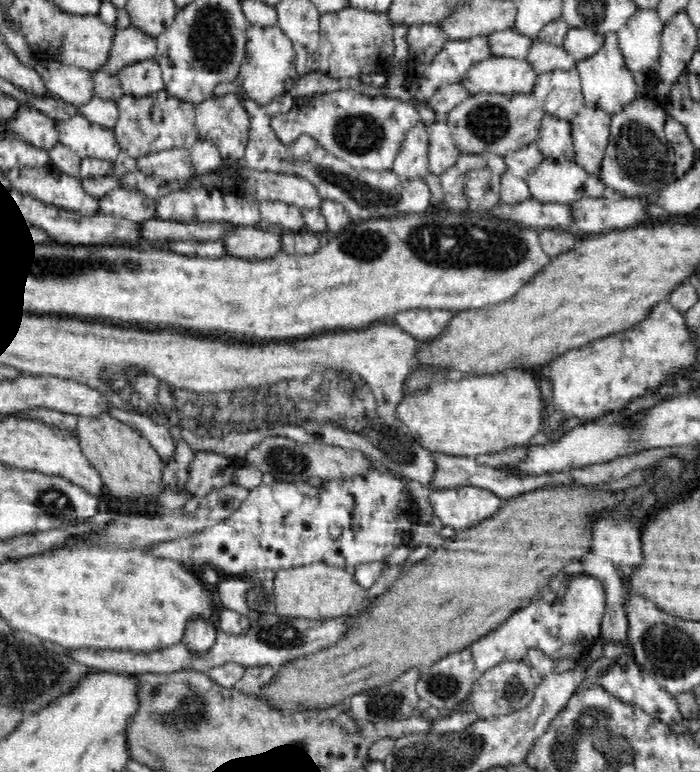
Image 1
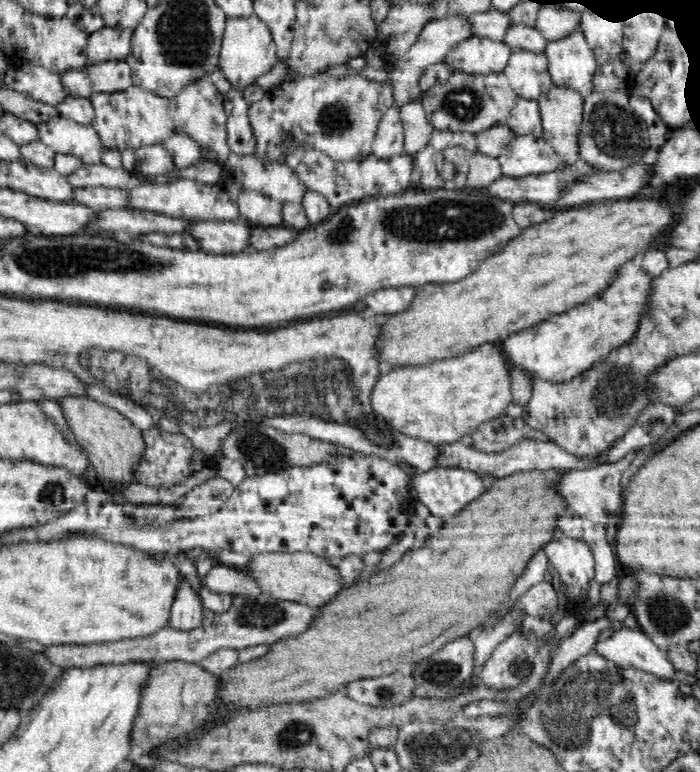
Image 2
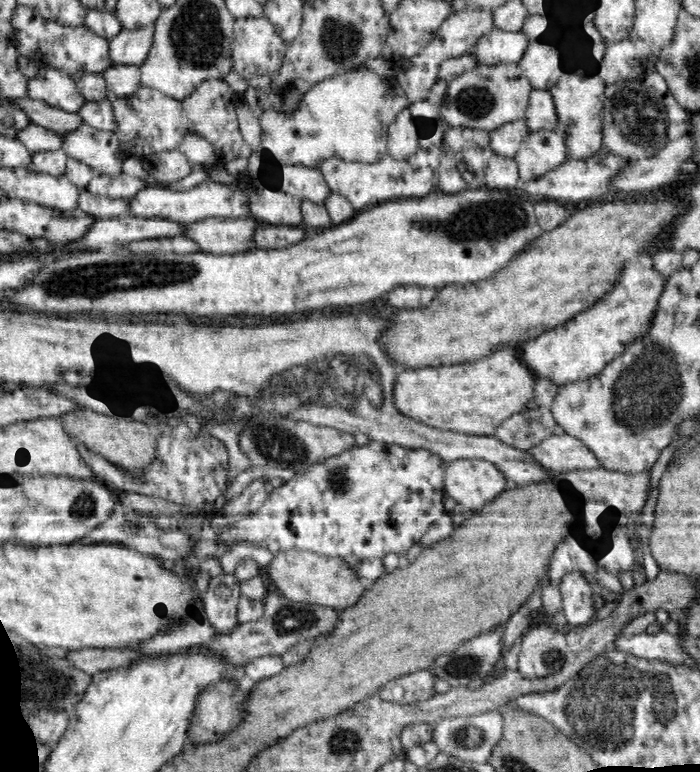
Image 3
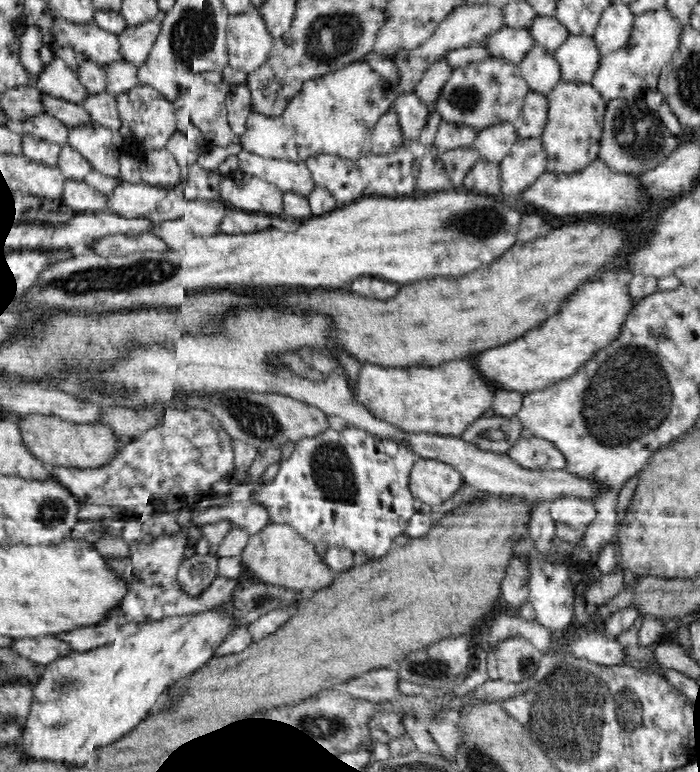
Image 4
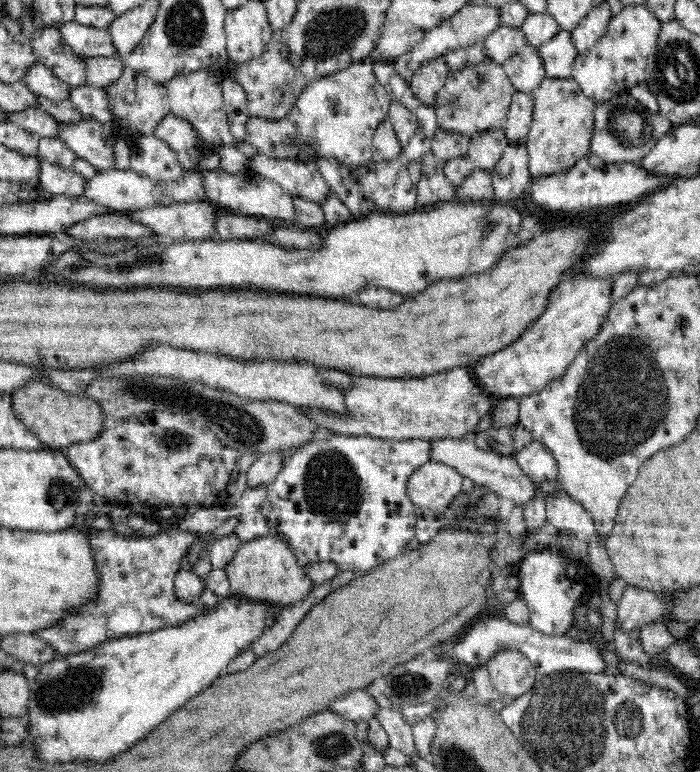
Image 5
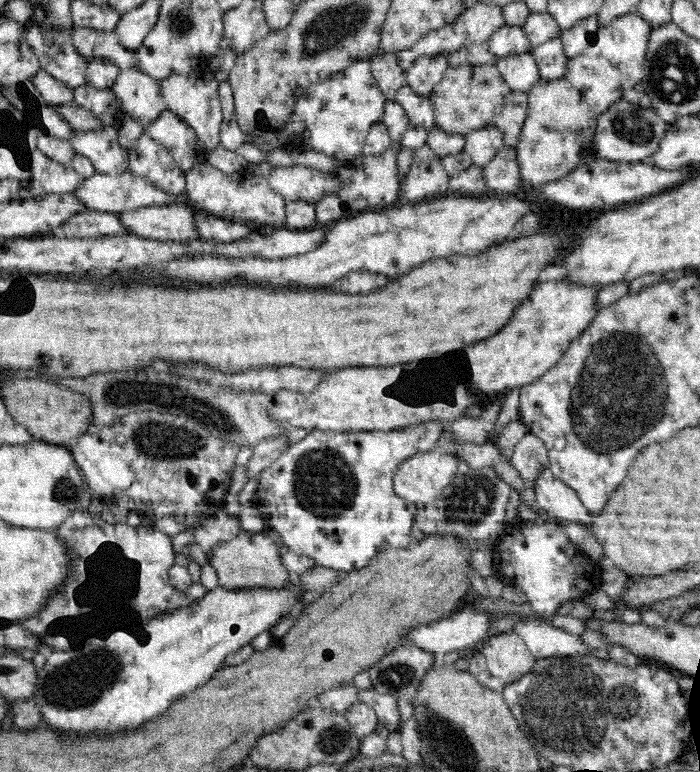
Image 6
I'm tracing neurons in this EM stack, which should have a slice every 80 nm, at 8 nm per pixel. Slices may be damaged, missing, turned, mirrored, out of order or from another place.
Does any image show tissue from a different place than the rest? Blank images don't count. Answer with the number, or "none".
none

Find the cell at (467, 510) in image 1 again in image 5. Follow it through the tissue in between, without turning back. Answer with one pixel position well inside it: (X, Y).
(433, 487)

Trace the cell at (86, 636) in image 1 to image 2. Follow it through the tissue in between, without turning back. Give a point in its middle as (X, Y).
(77, 590)

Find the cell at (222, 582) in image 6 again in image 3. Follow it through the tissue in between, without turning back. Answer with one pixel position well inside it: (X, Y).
(298, 575)

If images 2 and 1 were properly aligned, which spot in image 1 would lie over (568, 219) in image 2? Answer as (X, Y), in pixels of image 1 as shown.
(592, 249)

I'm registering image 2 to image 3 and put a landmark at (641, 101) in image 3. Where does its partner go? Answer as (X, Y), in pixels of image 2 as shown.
(622, 118)

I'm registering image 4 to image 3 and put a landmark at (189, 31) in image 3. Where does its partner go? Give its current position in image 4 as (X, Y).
(183, 36)

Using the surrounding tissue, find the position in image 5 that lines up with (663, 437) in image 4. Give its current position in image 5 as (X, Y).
(655, 441)

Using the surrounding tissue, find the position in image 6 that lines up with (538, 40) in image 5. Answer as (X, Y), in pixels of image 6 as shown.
(534, 40)

